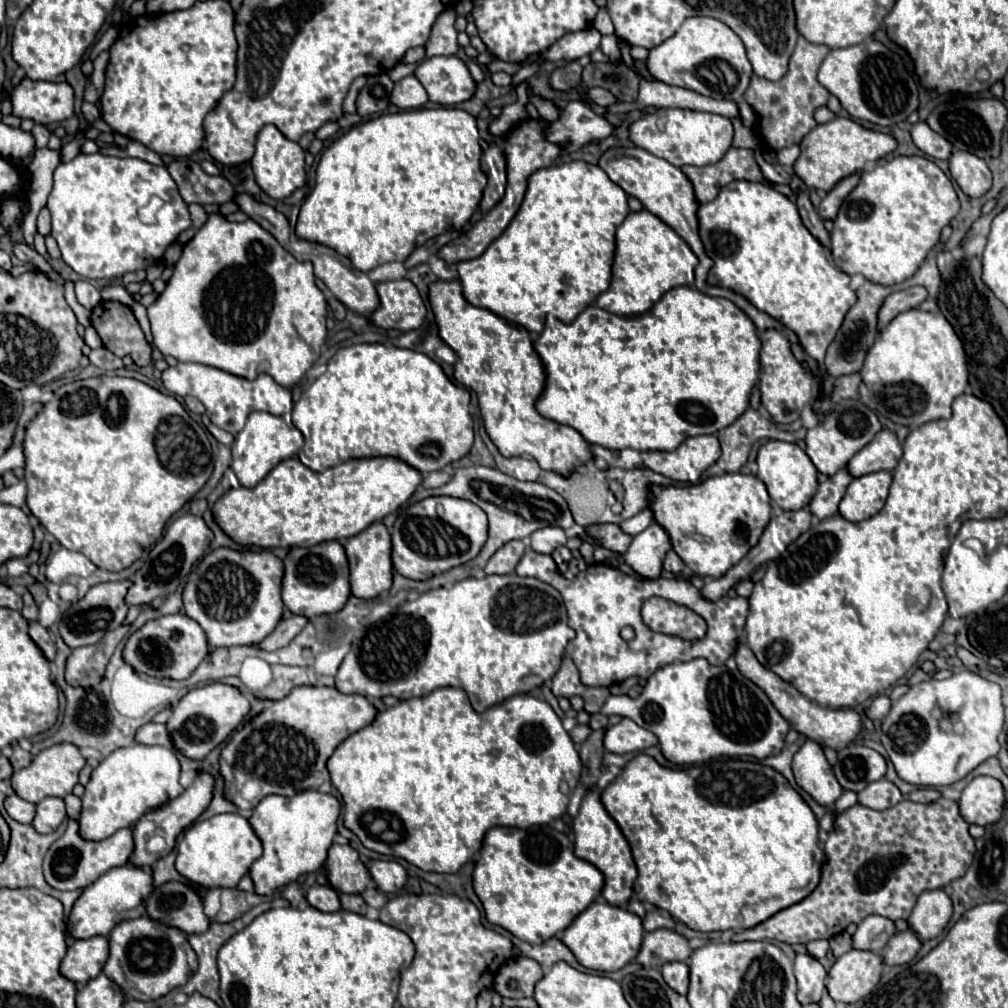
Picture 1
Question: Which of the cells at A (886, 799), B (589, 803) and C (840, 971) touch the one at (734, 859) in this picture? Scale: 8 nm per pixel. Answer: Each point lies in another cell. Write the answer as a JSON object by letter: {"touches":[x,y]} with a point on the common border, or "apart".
{"A":"apart","B":{"touches":[625,838]},"C":"apart"}

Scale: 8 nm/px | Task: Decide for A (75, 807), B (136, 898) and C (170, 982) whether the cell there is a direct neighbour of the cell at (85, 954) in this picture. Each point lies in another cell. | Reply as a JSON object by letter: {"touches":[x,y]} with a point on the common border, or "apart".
{"A":"apart","B":{"touches":[92,936]},"C":{"touches":[108,953]}}

